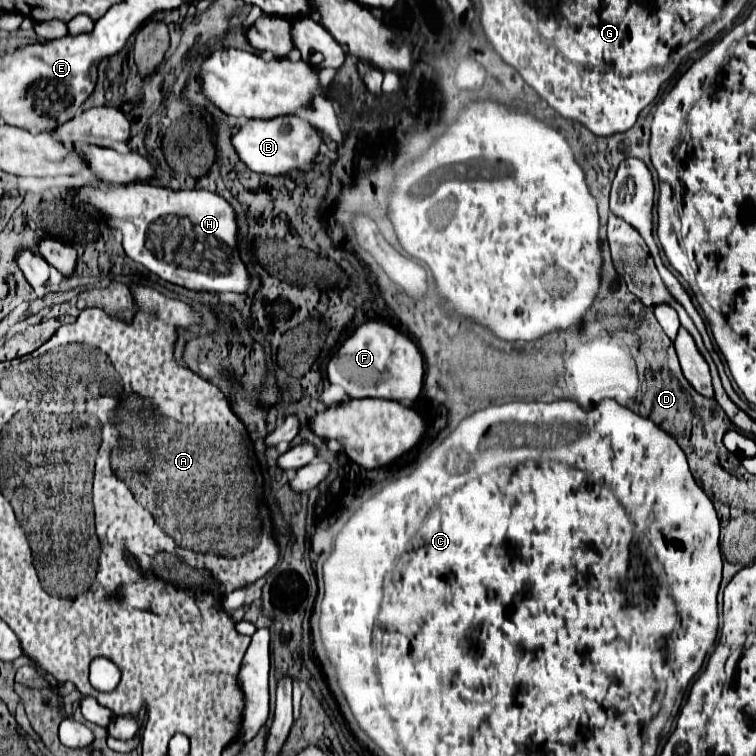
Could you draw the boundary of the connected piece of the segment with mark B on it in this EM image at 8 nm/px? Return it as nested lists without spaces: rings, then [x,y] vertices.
[[[274,117],[274,119],[258,119],[258,121],[248,121],[238,127],[236,133],[232,133],[232,147],[240,161],[254,173],[264,173],[264,175],[284,175],[292,171],[294,167],[302,165],[312,165],[318,157],[318,149],[322,145],[322,139],[318,131],[294,117]]]

